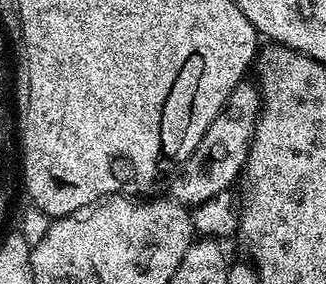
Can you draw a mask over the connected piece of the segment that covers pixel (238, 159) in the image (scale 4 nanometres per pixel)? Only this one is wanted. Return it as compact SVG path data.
M251 80L240 82L239 87L231 93L230 105L216 116L213 124L209 124L197 148L193 148L190 156L170 175L170 197L174 201L194 208L209 200L209 196L217 196L222 190L231 190L234 182L236 185L240 181L243 168L247 164L251 138L255 135L255 124L259 121L260 109L261 91L258 85Z

